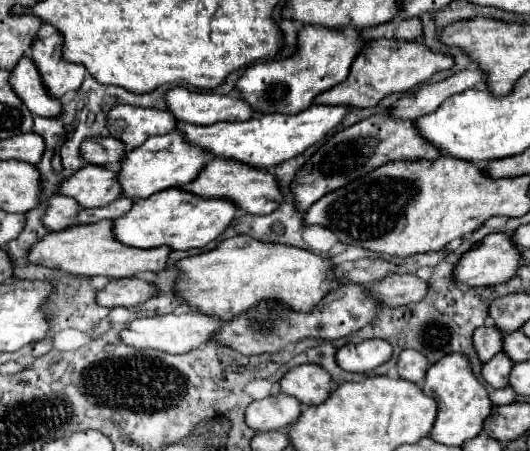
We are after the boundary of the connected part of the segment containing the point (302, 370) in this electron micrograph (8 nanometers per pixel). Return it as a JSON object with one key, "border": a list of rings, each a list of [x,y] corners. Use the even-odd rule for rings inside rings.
{"border":[[[302,364],[280,380],[280,390],[298,398],[306,406],[322,404],[332,392],[332,376],[318,364]]]}

